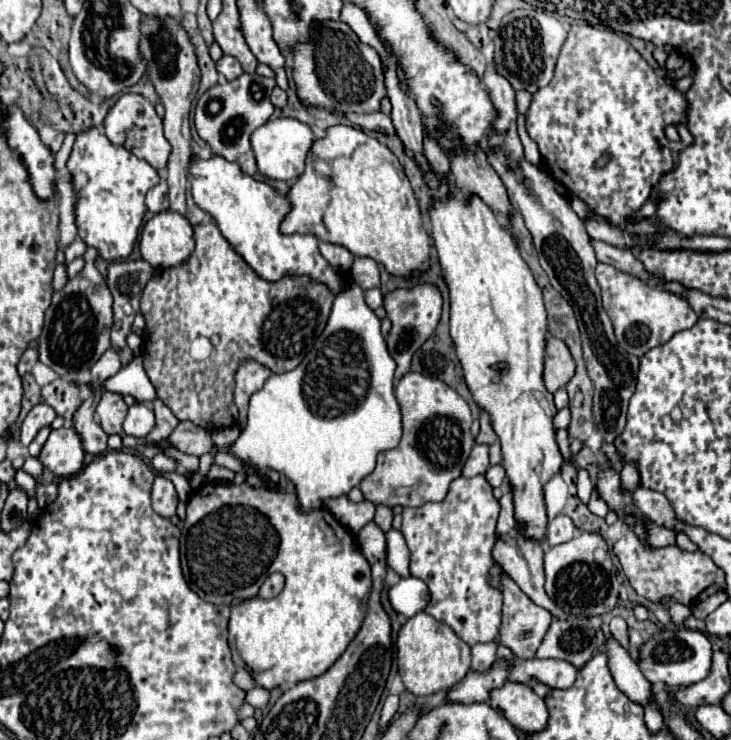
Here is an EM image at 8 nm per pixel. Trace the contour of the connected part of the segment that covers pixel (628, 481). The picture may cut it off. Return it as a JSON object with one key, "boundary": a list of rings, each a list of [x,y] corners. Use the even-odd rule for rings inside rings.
{"boundary":[[[626,462],[620,472],[620,478],[622,478],[622,488],[634,492],[640,486],[640,472],[636,470],[636,462]]]}

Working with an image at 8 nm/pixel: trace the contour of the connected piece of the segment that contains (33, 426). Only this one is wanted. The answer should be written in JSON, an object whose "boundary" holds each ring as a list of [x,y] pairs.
{"boundary":[[[38,404],[38,406],[34,406],[34,408],[28,412],[28,416],[26,416],[24,424],[22,424],[20,442],[22,442],[24,446],[28,446],[42,428],[46,428],[46,426],[52,424],[54,418],[56,418],[56,412],[54,412],[48,404]]]}

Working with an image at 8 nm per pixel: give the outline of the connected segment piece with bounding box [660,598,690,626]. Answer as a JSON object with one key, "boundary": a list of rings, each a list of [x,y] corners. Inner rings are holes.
{"boundary":[[[662,598],[660,602],[664,602],[666,606],[668,606],[668,612],[670,612],[670,616],[672,616],[672,622],[674,624],[682,624],[682,620],[684,618],[688,618],[690,616],[690,608],[686,608],[684,604],[678,604],[678,602],[674,602],[672,598]]]}

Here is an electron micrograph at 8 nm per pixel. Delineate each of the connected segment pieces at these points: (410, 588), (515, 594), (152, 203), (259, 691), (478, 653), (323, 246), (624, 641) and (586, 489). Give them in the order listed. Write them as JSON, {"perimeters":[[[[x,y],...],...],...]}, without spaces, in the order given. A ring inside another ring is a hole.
{"perimeters":[[[[406,576],[388,590],[388,598],[398,614],[410,618],[426,608],[426,604],[430,602],[430,590],[424,580],[416,576]]],[[[498,564],[492,566],[492,570],[490,570],[490,574],[488,574],[488,580],[492,582],[492,586],[500,588],[500,592],[502,592],[502,596],[504,596],[500,642],[502,642],[504,646],[508,646],[508,648],[516,654],[516,658],[520,658],[520,660],[534,658],[534,654],[536,654],[536,650],[538,650],[538,644],[540,644],[540,640],[544,638],[544,634],[546,634],[546,630],[548,630],[548,626],[550,626],[550,620],[552,620],[550,612],[544,610],[544,608],[540,608],[540,606],[536,606],[536,604],[512,582],[512,578],[508,578],[508,576],[504,574],[504,570],[502,570]]],[[[164,174],[160,176],[160,182],[148,190],[146,194],[146,206],[150,212],[158,214],[158,212],[164,212],[168,210],[168,182],[164,182]]],[[[250,688],[246,690],[246,702],[254,708],[264,708],[268,704],[268,696],[270,692],[264,688]]],[[[496,642],[472,646],[472,668],[478,672],[488,670],[496,660]]],[[[320,242],[320,254],[336,268],[336,270],[350,270],[354,256],[338,244],[330,244],[330,242]]],[[[622,616],[612,618],[612,622],[610,622],[610,632],[612,632],[612,636],[614,636],[624,648],[628,648],[628,626],[626,626],[626,622],[624,622]]],[[[580,470],[580,472],[578,472],[578,498],[580,498],[584,504],[588,504],[592,490],[594,490],[594,484],[590,482],[588,472],[586,472],[586,470]]]]}

